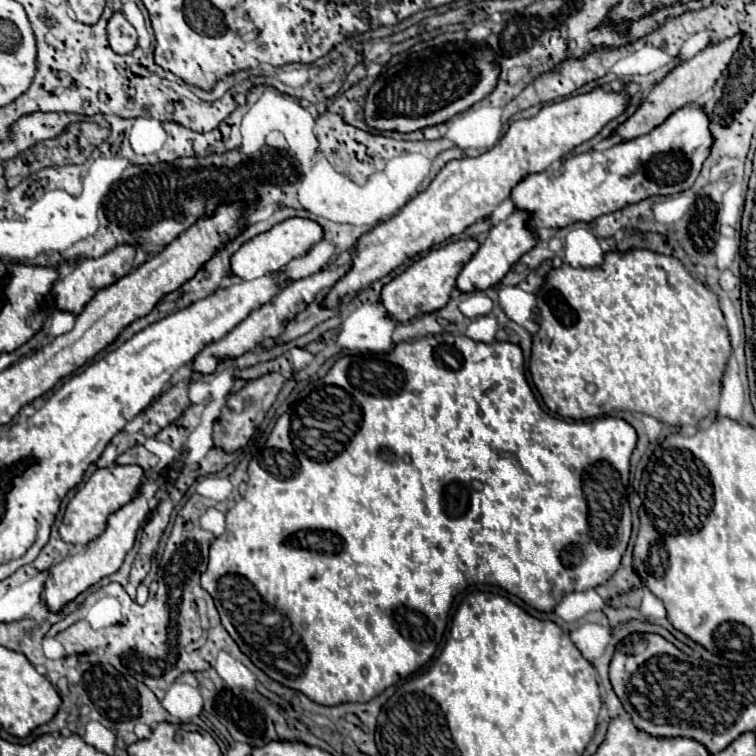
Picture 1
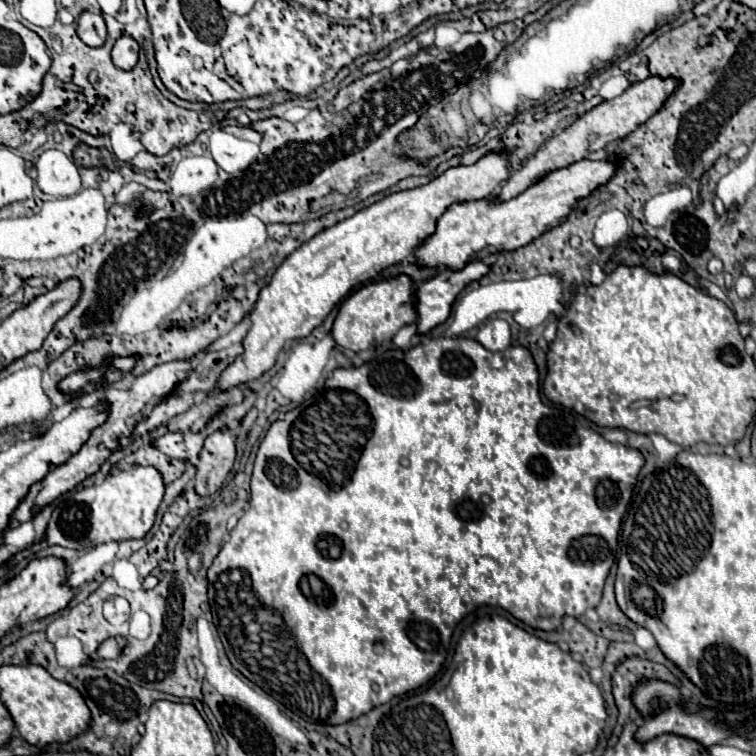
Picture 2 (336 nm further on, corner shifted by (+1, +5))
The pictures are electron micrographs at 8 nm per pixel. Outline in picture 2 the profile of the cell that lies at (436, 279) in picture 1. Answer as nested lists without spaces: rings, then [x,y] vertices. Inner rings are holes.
[[[406,275],[388,279],[388,281],[380,281],[380,283],[372,283],[366,285],[358,291],[354,291],[338,309],[338,315],[332,323],[332,339],[336,343],[336,347],[340,349],[348,349],[348,351],[364,351],[370,347],[376,347],[384,341],[390,341],[398,329],[402,329],[404,325],[412,325],[416,323],[416,309],[414,309],[414,291],[412,291],[412,281]]]

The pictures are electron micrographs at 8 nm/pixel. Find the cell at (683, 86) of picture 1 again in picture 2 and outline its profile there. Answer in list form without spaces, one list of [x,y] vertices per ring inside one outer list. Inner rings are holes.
[[[648,77],[640,83],[632,83],[622,95],[614,97],[612,101],[604,101],[600,105],[596,105],[594,109],[586,111],[582,117],[578,117],[570,127],[566,127],[560,135],[548,139],[548,143],[538,149],[532,157],[528,157],[520,169],[516,169],[510,179],[502,185],[500,193],[494,197],[494,201],[508,201],[516,195],[520,195],[524,189],[528,189],[532,183],[540,181],[542,177],[546,177],[550,171],[562,169],[566,165],[572,165],[580,159],[586,159],[590,153],[600,151],[602,147],[606,147],[608,143],[616,141],[618,137],[626,137],[630,135],[636,127],[640,127],[644,121],[648,121],[660,107],[662,103],[670,97],[670,93],[678,87],[678,81],[668,77],[668,79],[660,79],[660,77]]]

